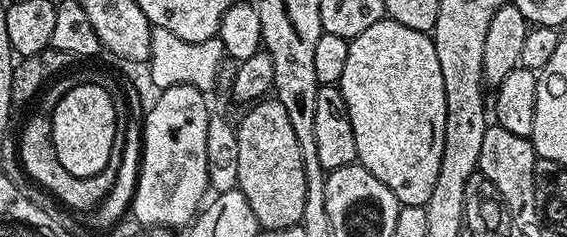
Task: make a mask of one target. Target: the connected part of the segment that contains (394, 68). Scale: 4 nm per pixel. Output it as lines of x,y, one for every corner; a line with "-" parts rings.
388,18
376,21
376,25
350,40
344,77
340,77
337,87
346,102
352,133
356,133
358,163
366,167
372,177
384,181
401,206
425,207
428,197
432,197
432,189
436,189
436,177
440,173
446,120
444,73
440,73
433,38
425,31
407,29

